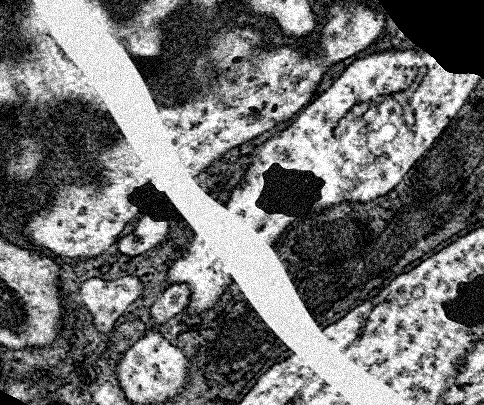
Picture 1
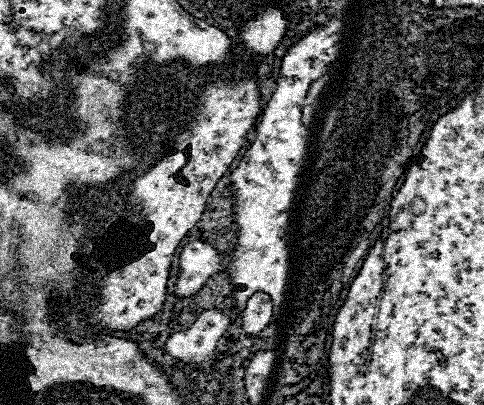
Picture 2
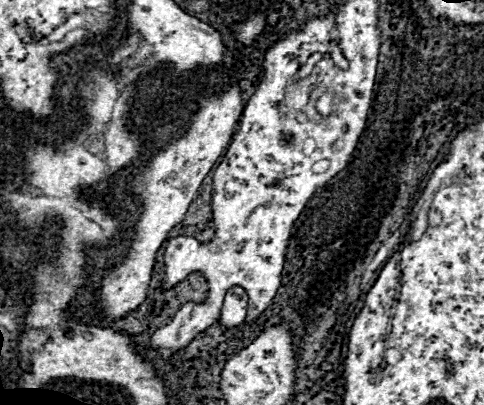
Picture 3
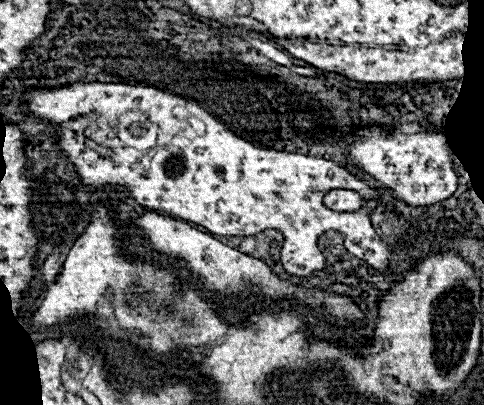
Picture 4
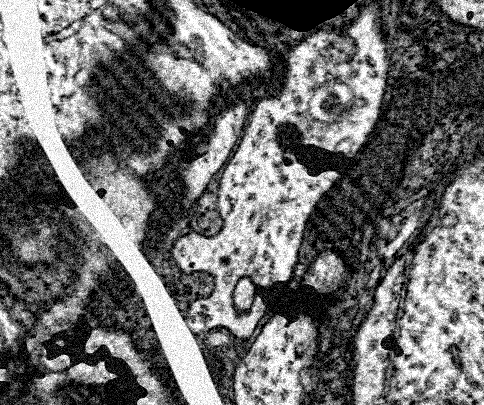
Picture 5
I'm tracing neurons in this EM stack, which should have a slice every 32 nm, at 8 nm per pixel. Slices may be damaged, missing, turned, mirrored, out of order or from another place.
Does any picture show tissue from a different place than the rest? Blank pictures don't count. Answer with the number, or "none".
none

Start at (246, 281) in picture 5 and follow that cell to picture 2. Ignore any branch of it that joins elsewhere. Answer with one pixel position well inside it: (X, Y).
(259, 312)

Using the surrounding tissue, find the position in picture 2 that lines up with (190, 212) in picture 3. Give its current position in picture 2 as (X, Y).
(206, 217)

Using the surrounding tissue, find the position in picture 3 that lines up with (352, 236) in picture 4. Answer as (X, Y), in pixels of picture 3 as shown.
(199, 309)

